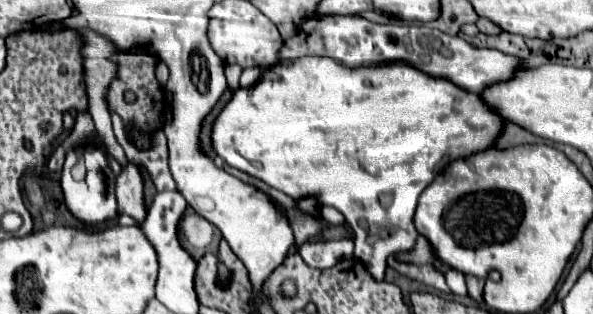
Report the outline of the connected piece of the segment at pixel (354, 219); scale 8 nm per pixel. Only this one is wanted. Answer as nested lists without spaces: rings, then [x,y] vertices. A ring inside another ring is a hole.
[[[301,57],[297,61],[287,61],[287,63],[277,63],[273,67],[269,67],[261,79],[249,87],[243,89],[239,87],[231,101],[221,109],[221,113],[215,117],[213,129],[211,129],[211,145],[213,151],[229,165],[235,167],[263,183],[267,183],[273,189],[283,191],[285,195],[293,197],[293,199],[301,199],[301,197],[315,197],[321,201],[321,205],[329,205],[339,209],[345,215],[345,221],[351,225],[353,233],[355,233],[355,259],[359,259],[365,269],[373,275],[373,279],[381,281],[385,275],[385,259],[391,253],[409,253],[415,247],[415,241],[419,237],[415,225],[413,225],[413,215],[415,215],[415,207],[417,207],[417,199],[423,193],[423,189],[435,179],[435,175],[439,173],[439,161],[447,159],[447,161],[455,161],[461,157],[469,157],[477,151],[483,151],[487,147],[493,147],[493,137],[497,137],[501,133],[503,127],[503,119],[499,119],[499,115],[495,115],[483,101],[479,95],[469,93],[465,89],[459,89],[457,85],[453,85],[451,81],[445,79],[433,79],[429,75],[425,75],[423,71],[415,69],[413,65],[407,63],[387,63],[387,65],[375,65],[375,67],[357,67],[357,69],[349,69],[333,59],[325,59],[325,57]]]

